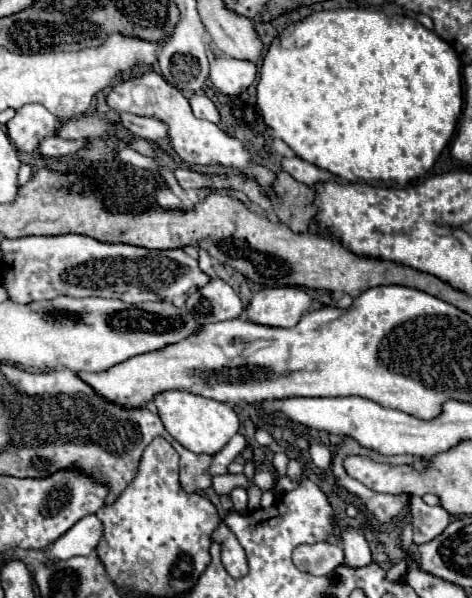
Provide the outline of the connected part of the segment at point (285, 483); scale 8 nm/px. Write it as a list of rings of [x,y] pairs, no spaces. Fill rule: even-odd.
[[[281,476],[281,478],[277,478],[277,480],[275,480],[275,488],[273,488],[273,492],[275,492],[277,496],[281,496],[281,494],[291,492],[295,486],[299,486],[299,484],[297,484],[297,482],[293,482],[289,476]]]

